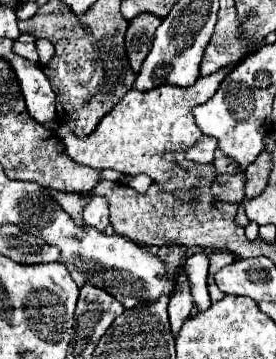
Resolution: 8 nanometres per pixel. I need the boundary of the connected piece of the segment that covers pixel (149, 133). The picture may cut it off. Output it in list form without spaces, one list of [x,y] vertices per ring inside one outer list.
[[[221,68],[211,76],[201,76],[189,88],[179,86],[159,86],[155,90],[139,92],[131,90],[123,96],[123,100],[107,114],[97,130],[87,138],[75,138],[67,126],[59,126],[59,136],[65,144],[65,154],[83,166],[105,170],[111,168],[115,172],[135,176],[147,174],[151,180],[163,190],[171,190],[177,198],[191,198],[191,190],[199,178],[215,178],[215,170],[211,164],[199,166],[197,162],[187,162],[185,152],[195,144],[203,134],[195,126],[195,118],[191,114],[193,106],[207,102],[223,82],[231,68]]]

